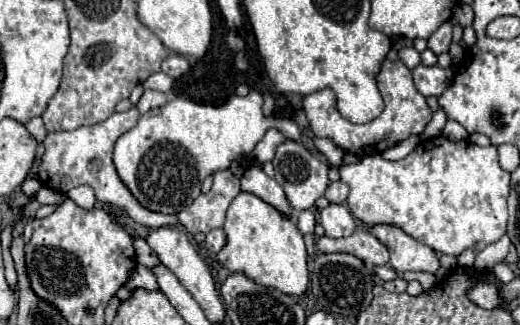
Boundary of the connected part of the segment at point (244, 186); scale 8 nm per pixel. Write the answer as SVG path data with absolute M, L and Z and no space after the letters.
M251 165L243 173L243 177L241 177L241 191L257 195L259 199L263 199L265 203L269 203L271 207L275 207L279 213L283 213L287 217L291 217L291 213L293 213L293 209L291 209L291 205L289 205L289 201L285 197L283 187L275 179L267 177L263 173L263 169L257 167L257 165Z

